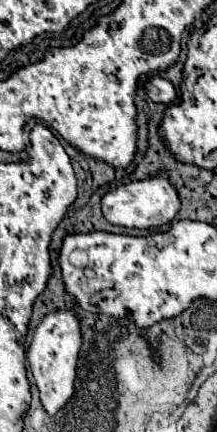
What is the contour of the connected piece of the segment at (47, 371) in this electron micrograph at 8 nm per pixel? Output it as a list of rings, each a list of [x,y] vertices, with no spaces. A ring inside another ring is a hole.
[[[57,309],[47,313],[35,329],[33,341],[27,349],[27,361],[31,373],[41,391],[41,403],[47,413],[57,413],[73,395],[73,383],[77,375],[77,355],[83,343],[81,319],[73,309]]]

